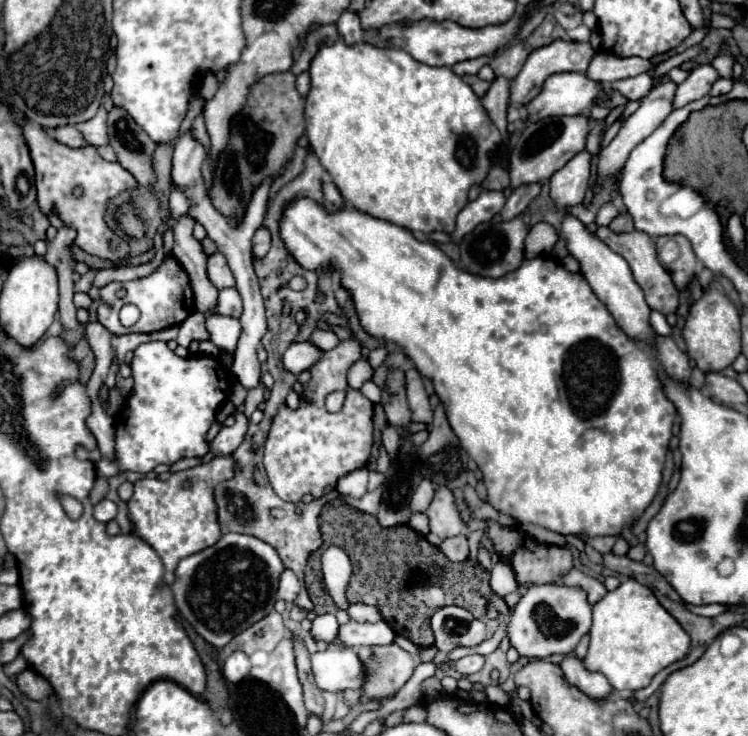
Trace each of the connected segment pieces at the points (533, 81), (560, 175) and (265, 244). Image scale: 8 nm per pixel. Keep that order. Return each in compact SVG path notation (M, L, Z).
M557 39L557 41L553 41L553 43L545 45L545 47L535 49L527 57L521 73L511 81L511 105L529 103L539 93L543 81L553 73L565 73L565 71L585 73L589 63L591 63L591 59L593 59L593 55L595 55L595 51L587 41L563 41L563 39Z
M587 151L575 155L563 169L551 177L551 199L567 211L573 205L581 205L591 179L591 155Z
M259 227L253 235L253 257L255 259L263 259L269 251L269 243L271 243L271 237L269 237L269 231L265 227Z

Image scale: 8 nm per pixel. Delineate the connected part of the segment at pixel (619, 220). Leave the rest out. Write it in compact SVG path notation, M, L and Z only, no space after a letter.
M625 213L625 215L615 217L615 219L611 221L609 229L615 231L615 233L631 233L631 229L635 229L635 227L633 227L633 219L631 219L631 215Z

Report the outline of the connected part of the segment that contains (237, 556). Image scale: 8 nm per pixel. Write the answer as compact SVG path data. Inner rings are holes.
M227 533L213 547L181 559L171 589L181 615L193 629L207 643L223 649L237 633L273 611L281 571L283 561L271 545L251 535Z

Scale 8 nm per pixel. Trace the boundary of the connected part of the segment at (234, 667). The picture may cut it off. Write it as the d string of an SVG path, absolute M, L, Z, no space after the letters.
M235 651L227 657L227 661L223 665L223 675L231 683L239 683L241 679L245 679L249 675L249 669L251 669L249 657L243 651Z

